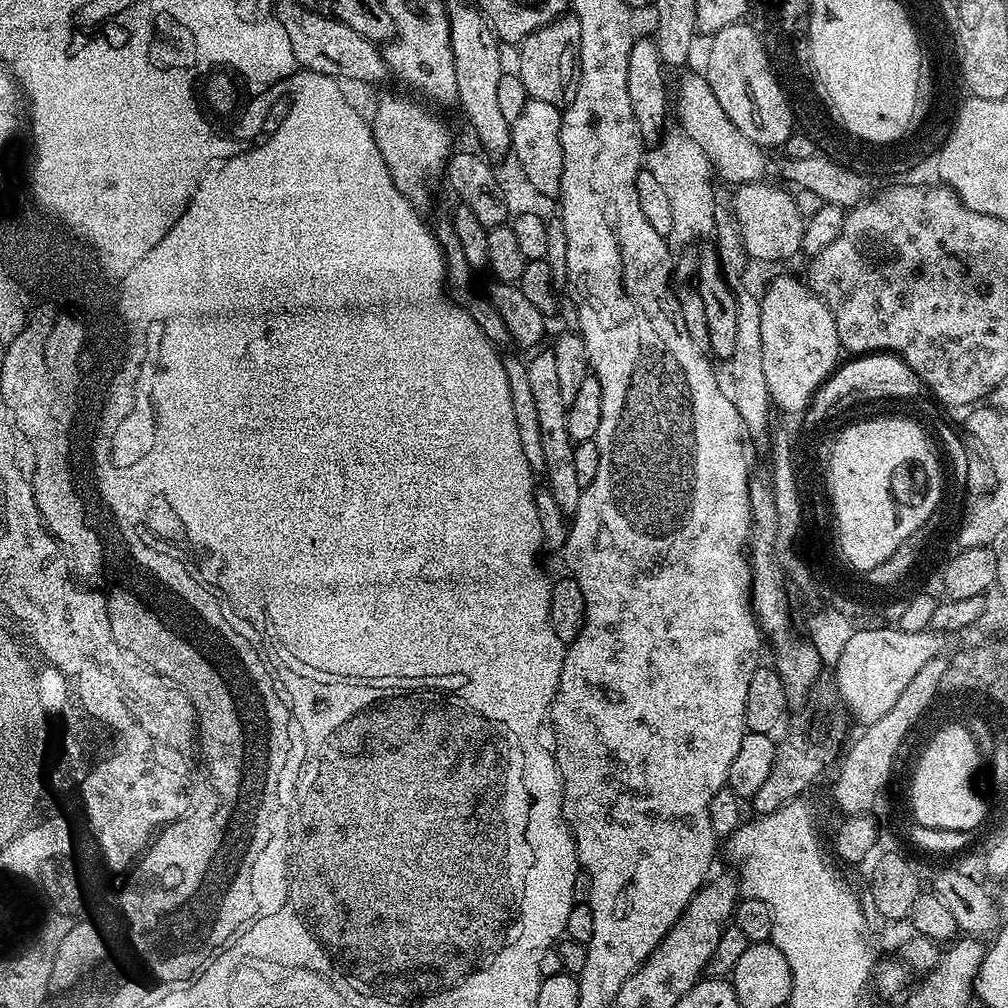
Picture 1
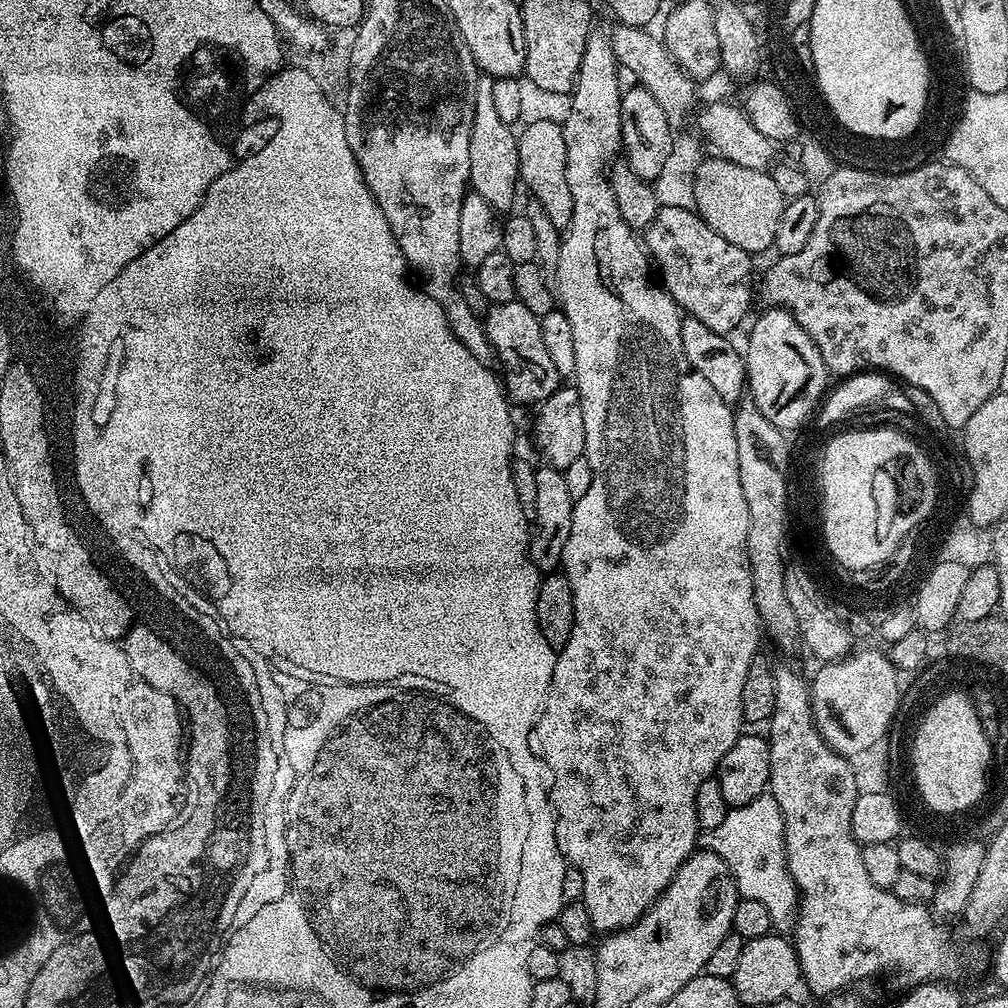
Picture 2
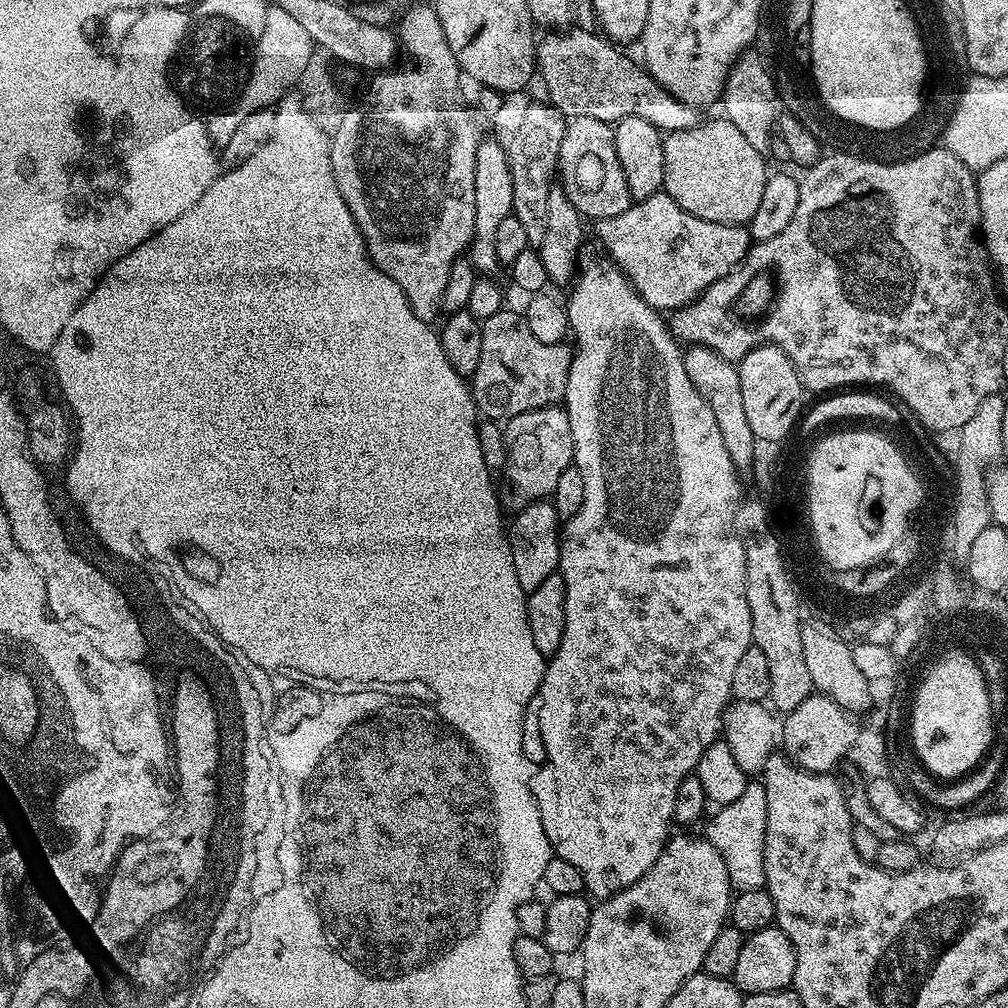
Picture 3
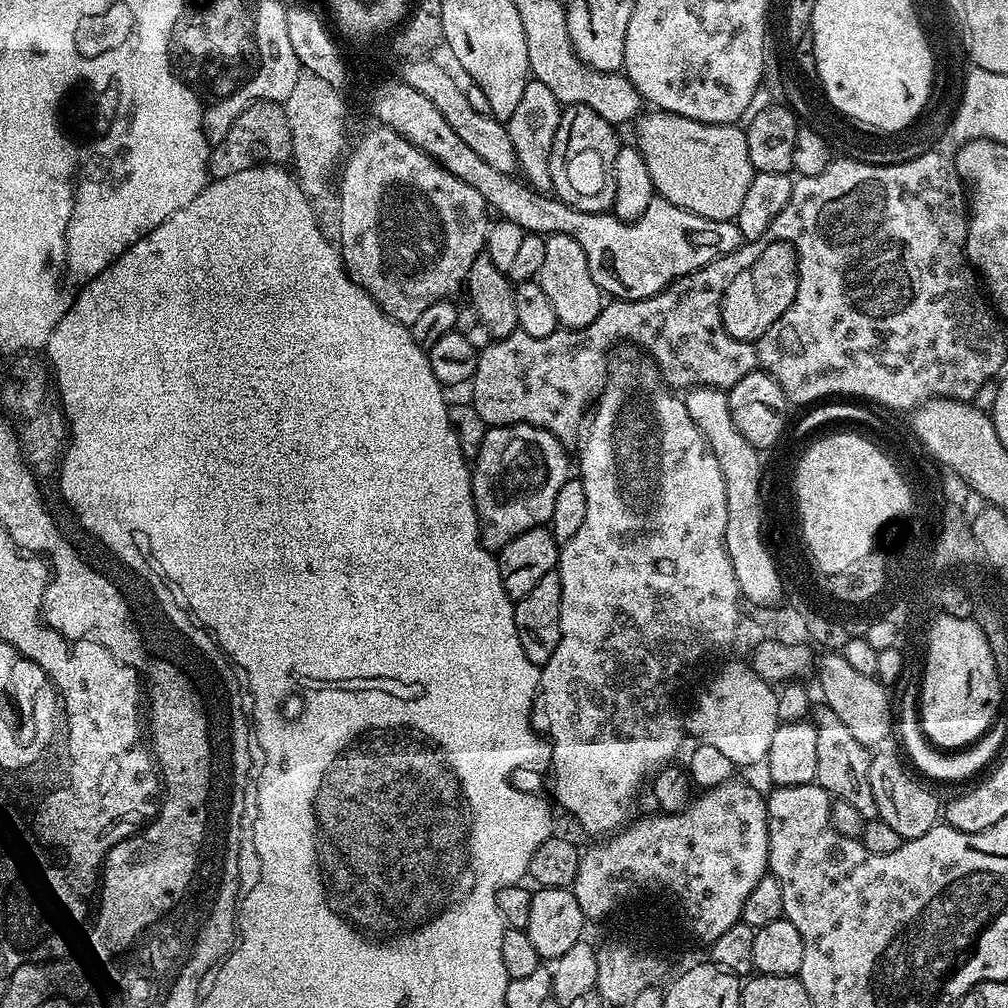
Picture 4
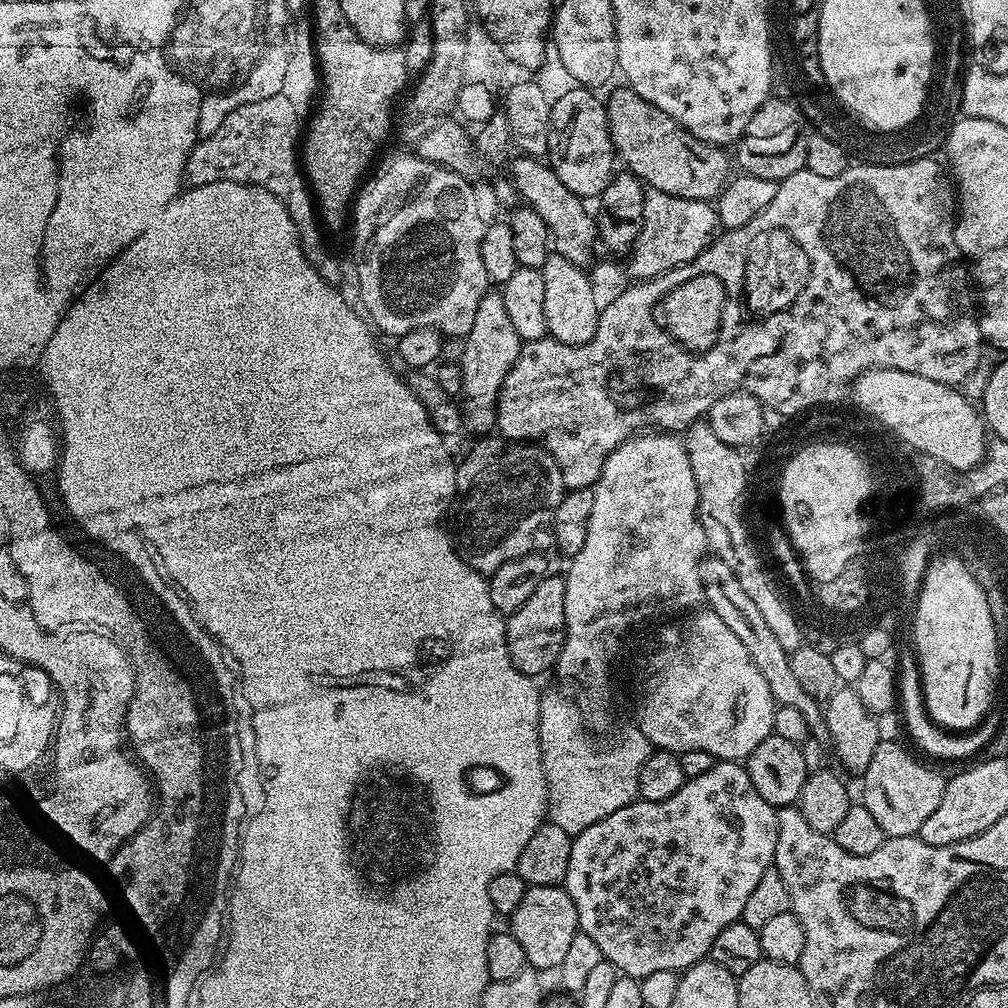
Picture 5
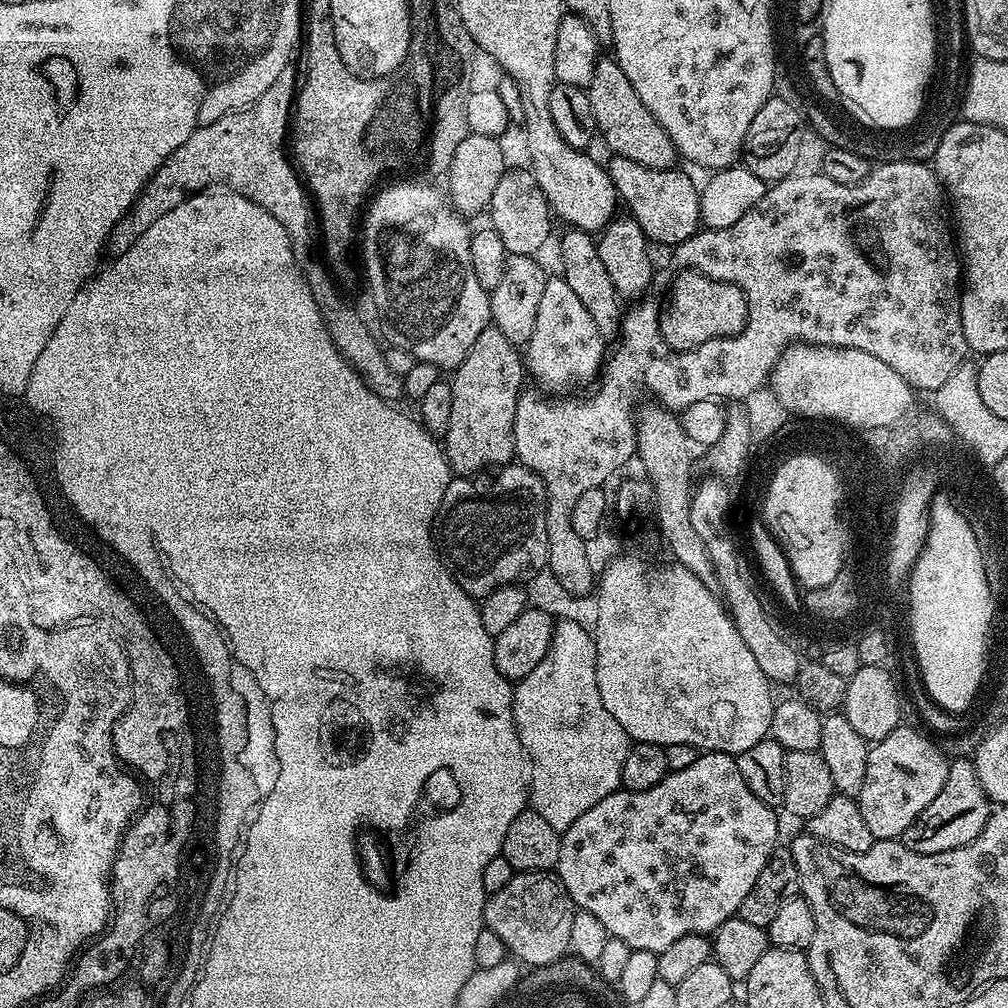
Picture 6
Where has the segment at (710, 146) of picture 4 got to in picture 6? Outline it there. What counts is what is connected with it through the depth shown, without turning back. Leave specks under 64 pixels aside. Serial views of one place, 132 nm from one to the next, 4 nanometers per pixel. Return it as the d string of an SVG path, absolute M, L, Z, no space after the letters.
M597 59L594 78L590 82L587 94L590 98L590 107L594 109L594 122L599 139L608 143L612 152L617 152L624 162L638 162L647 168L671 169L678 153L674 142L670 142L670 134L662 130L658 118L646 110L642 98L638 98L638 90L622 74L622 66L615 59Z

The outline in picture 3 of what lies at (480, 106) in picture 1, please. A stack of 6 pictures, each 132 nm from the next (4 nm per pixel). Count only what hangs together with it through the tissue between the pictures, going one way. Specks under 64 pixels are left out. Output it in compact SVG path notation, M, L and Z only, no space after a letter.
M481 139L476 146L474 158L474 234L472 243L468 246L467 259L481 277L488 278L492 272L501 271L498 253L494 251L496 232L502 218L513 215L514 184L511 181L511 167L508 164L508 154L505 145L496 140Z

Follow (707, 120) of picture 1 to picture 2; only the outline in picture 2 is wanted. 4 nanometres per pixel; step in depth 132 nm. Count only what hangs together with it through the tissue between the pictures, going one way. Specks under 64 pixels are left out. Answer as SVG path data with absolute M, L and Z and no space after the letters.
M619 22L613 23L613 25L610 39L617 64L627 75L629 72L636 79L633 81L639 87L650 90L650 94L654 94L654 98L658 98L658 106L662 106L662 110L668 116L668 121L673 126L680 126L684 116L691 114L692 107L694 107L693 112L697 107L697 81L693 80L690 74L686 74L686 70L682 70L682 66L678 66L678 62L670 54L670 50L657 33L655 36L648 28L626 26Z

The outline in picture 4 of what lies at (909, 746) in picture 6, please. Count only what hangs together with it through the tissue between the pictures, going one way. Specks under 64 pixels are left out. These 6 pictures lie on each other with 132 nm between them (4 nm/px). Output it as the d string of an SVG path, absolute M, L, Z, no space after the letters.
M884 750L873 755L870 762L870 787L874 790L876 815L894 830L894 834L900 836L901 841L922 838L922 834L933 828L942 816L942 804L936 801L935 794L927 788L929 785L924 782L919 784L915 779L920 781L900 756L889 757Z

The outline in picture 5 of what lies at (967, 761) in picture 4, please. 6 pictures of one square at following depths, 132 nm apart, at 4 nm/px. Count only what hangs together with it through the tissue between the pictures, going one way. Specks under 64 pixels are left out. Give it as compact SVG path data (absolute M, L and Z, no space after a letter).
M908 644L900 654L897 675L898 706L904 716L906 728L915 744L926 754L938 760L962 760L974 754L979 755L991 742L990 734L996 728L998 716L990 716L990 720L979 723L965 732L955 732L941 727L932 719L924 702L923 684L920 678L920 669L916 658L915 647Z

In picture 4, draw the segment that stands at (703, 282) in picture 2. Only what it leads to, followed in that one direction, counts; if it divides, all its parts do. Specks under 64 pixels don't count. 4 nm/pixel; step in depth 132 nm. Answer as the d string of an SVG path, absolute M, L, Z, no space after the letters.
M654 198L637 220L617 220L613 216L611 220L600 220L600 228L608 228L608 232L600 236L600 248L588 248L586 266L590 266L590 274L601 293L618 300L645 300L657 296L676 280L697 272L720 256L729 256L742 243L738 226L733 221L702 218L659 198Z

